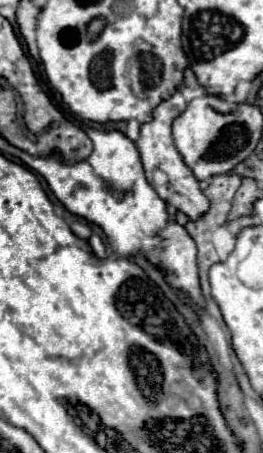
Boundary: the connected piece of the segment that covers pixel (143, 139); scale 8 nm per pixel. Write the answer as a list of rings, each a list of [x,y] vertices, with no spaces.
[[[177,91],[173,97],[169,97],[167,101],[161,101],[155,111],[153,111],[153,121],[141,125],[141,135],[139,135],[139,153],[141,153],[141,163],[145,167],[147,173],[147,181],[151,183],[151,187],[155,189],[155,193],[171,207],[175,207],[177,211],[185,213],[191,221],[201,219],[207,211],[209,211],[209,199],[203,193],[203,189],[199,187],[197,177],[193,175],[193,171],[185,165],[181,153],[177,151],[173,137],[171,137],[171,123],[177,115],[181,115],[181,111],[185,111],[187,101],[183,99],[183,95]]]

